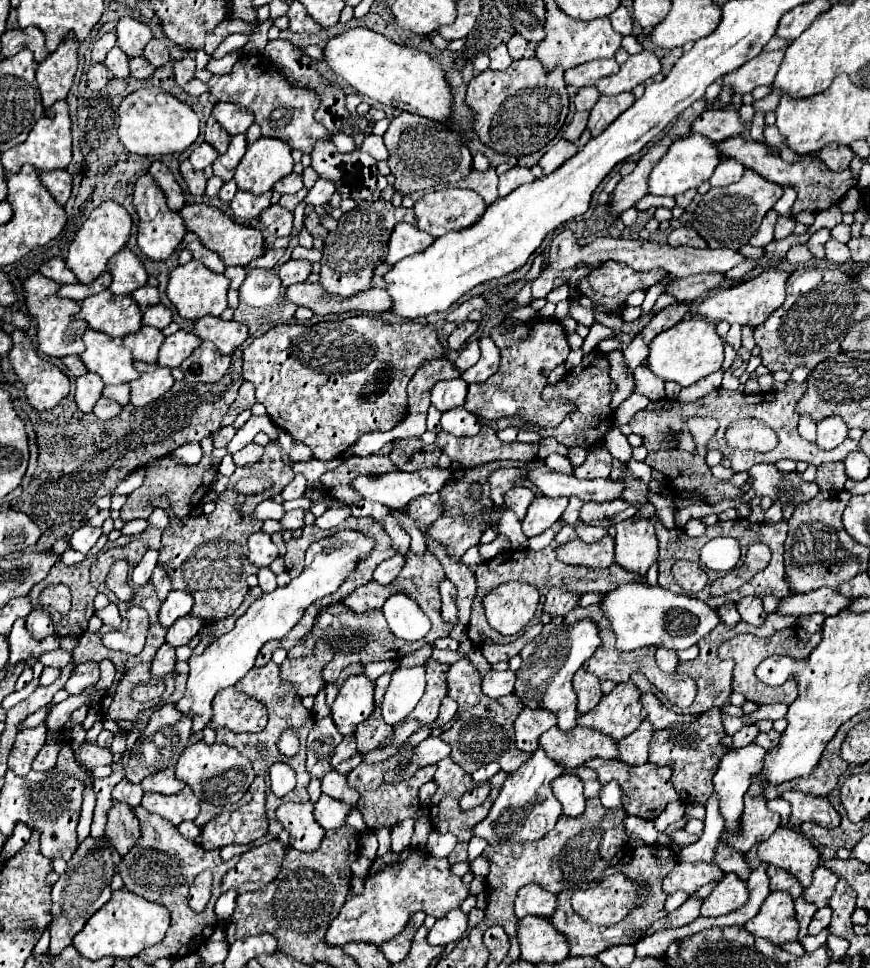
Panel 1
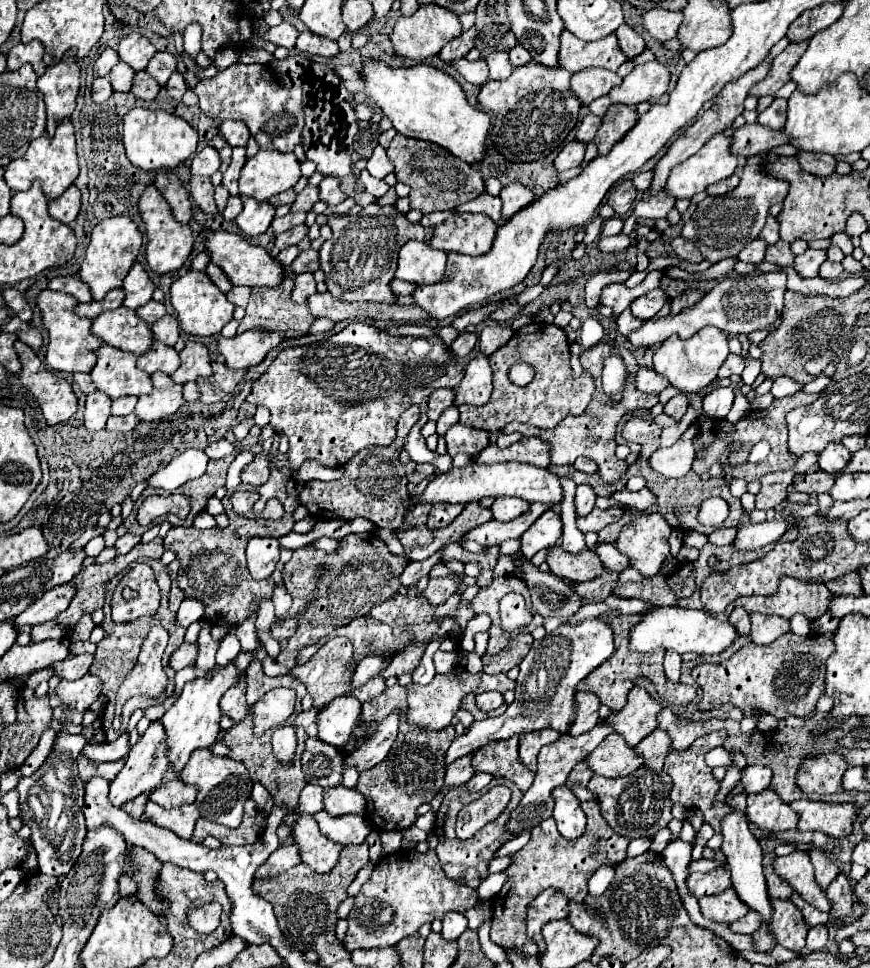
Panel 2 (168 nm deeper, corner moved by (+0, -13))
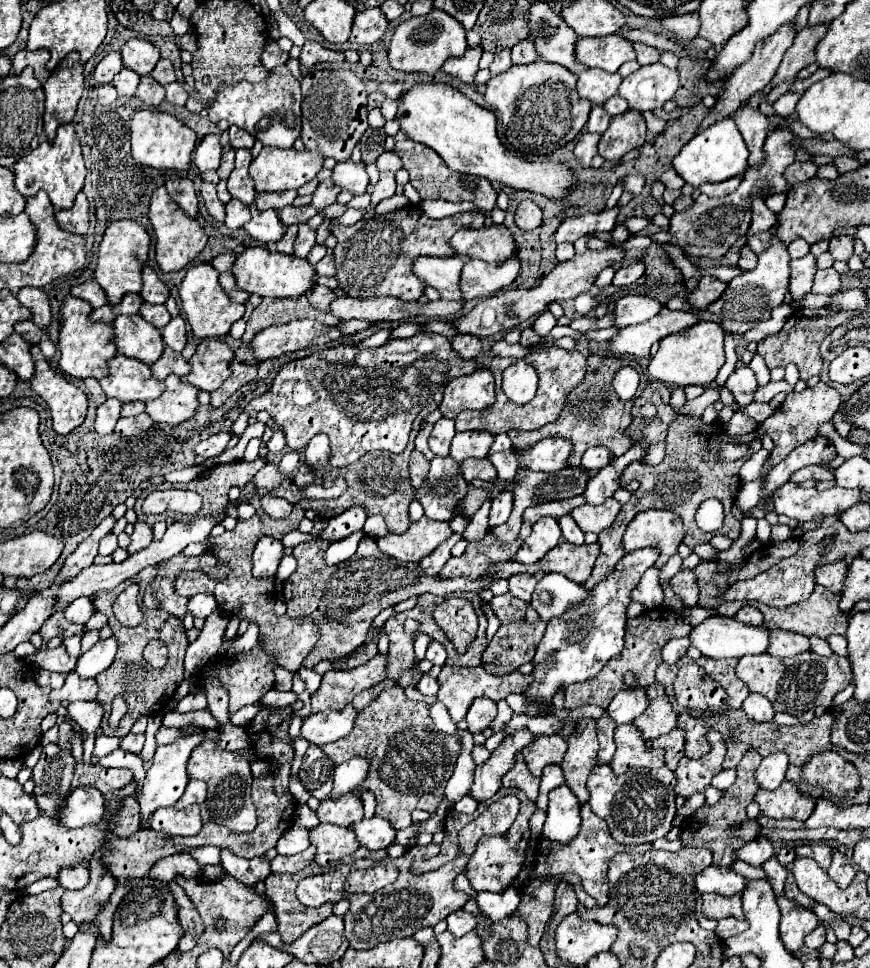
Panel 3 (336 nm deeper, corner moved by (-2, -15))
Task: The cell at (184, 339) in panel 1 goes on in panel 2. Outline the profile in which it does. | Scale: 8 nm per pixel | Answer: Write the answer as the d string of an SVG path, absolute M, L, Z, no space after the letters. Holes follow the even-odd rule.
M186 342L184 350L180 352L180 368L170 374L170 378L178 384L184 384L188 380L196 380L198 376L210 376L210 352L200 342Z

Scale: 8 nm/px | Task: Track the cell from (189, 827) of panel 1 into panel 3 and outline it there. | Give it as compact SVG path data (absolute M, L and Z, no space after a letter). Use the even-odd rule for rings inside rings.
M222 850L222 868L226 874L234 876L238 882L254 888L258 882L264 882L272 870L270 870L270 860L266 856L256 856L256 858L238 858L228 850Z

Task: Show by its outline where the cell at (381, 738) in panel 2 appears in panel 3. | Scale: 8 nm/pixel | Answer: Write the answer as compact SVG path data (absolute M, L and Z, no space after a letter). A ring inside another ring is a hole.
M356 756L348 762L338 764L336 772L334 772L334 788L330 792L330 798L340 798L342 794L352 792L356 786L362 784L366 772L368 772L368 760L366 758Z

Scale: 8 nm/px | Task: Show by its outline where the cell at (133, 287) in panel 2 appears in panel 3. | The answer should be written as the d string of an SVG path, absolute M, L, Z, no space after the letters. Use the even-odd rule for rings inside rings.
M144 266L142 270L142 280L144 280L144 288L140 292L140 296L144 298L144 302L148 304L164 304L170 298L168 286L158 278L158 274L154 272L152 266Z

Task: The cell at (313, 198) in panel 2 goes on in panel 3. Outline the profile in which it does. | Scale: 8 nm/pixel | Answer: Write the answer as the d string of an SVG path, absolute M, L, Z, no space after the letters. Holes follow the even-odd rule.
M324 180L324 182L316 188L316 192L314 192L312 206L314 206L318 212L322 212L326 206L330 206L330 204L336 202L336 198L338 198L340 192L342 192L342 188L336 186L332 180Z

